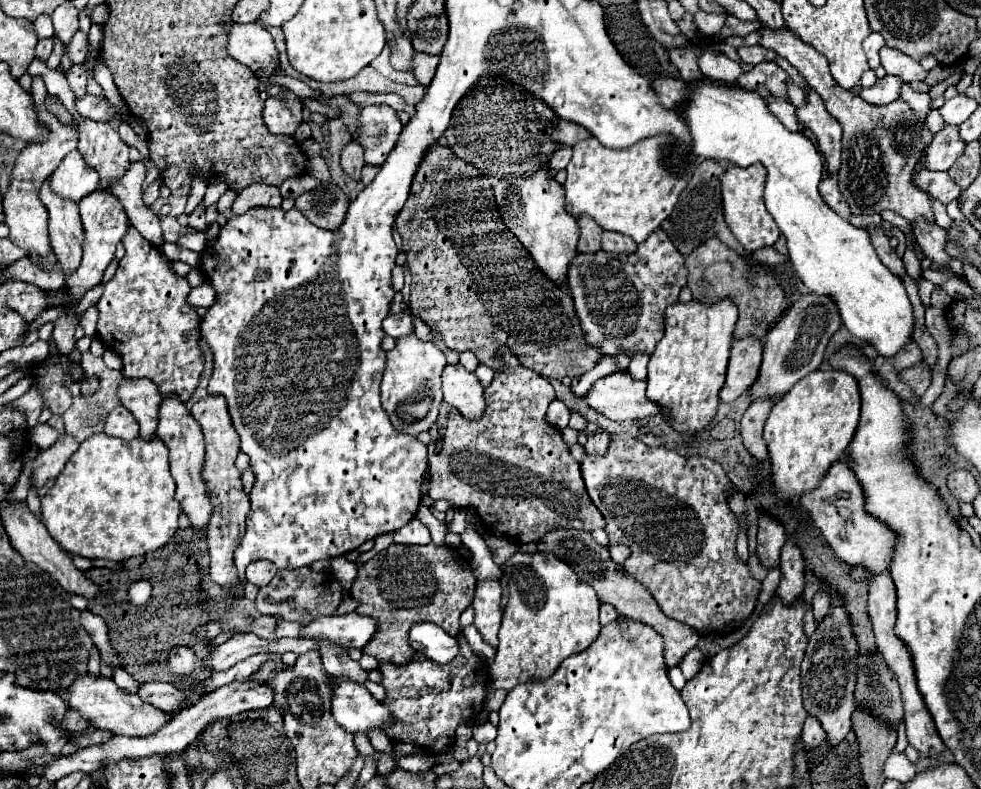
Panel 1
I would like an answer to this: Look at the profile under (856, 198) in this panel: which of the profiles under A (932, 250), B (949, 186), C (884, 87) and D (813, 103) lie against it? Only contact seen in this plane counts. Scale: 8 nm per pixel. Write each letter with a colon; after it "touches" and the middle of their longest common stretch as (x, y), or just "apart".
A: touches (924, 217)
B: touches (923, 190)
C: touches (875, 103)
D: touches (835, 120)

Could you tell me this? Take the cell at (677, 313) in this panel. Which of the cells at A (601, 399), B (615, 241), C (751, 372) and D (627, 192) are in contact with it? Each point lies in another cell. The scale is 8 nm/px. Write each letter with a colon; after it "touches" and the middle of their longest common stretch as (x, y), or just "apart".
A: touches (650, 399)
B: apart
C: touches (725, 371)
D: apart

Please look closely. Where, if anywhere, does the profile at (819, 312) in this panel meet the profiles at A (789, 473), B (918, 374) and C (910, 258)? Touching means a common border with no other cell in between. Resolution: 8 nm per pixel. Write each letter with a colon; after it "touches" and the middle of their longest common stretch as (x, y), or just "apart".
A: touches (797, 383)
B: apart
C: apart

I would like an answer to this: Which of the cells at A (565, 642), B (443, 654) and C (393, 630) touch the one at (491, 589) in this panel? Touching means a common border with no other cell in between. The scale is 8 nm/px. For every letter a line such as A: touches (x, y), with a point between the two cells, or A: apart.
A: touches (499, 629)
B: apart
C: touches (474, 593)

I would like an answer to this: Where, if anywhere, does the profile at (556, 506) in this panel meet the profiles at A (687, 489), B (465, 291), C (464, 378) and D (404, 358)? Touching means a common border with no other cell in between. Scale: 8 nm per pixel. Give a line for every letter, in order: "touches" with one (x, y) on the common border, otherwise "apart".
A: touches (590, 497)
B: touches (518, 361)
C: touches (463, 415)
D: touches (437, 415)

